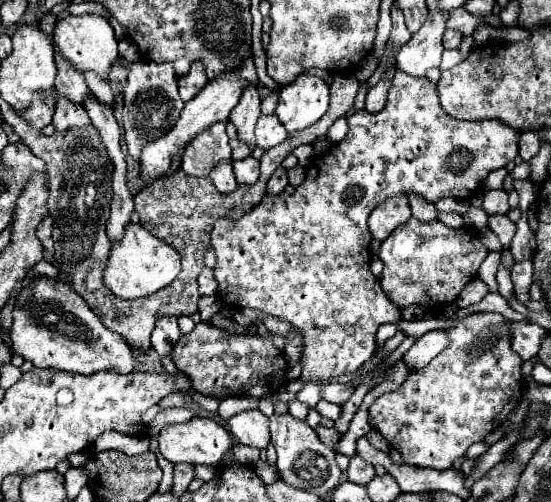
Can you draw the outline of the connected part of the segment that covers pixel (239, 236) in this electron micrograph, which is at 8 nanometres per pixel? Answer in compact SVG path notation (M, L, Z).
M396 71L388 89L386 107L380 113L360 109L348 117L348 135L326 149L330 157L306 169L306 179L294 193L280 193L274 199L272 195L264 195L242 219L216 221L212 247L218 257L214 269L218 297L230 307L250 307L280 317L298 327L304 335L300 357L304 361L300 377L304 389L296 395L298 401L314 409L320 401L320 389L330 383L330 379L358 371L374 355L376 329L382 323L400 323L402 319L370 271L372 237L366 221L372 209L388 197L410 193L424 197L428 203L436 203L442 197L466 201L490 171L514 161L518 137L520 133L500 121L458 121L448 117L438 101L434 83L426 77L416 79Z

